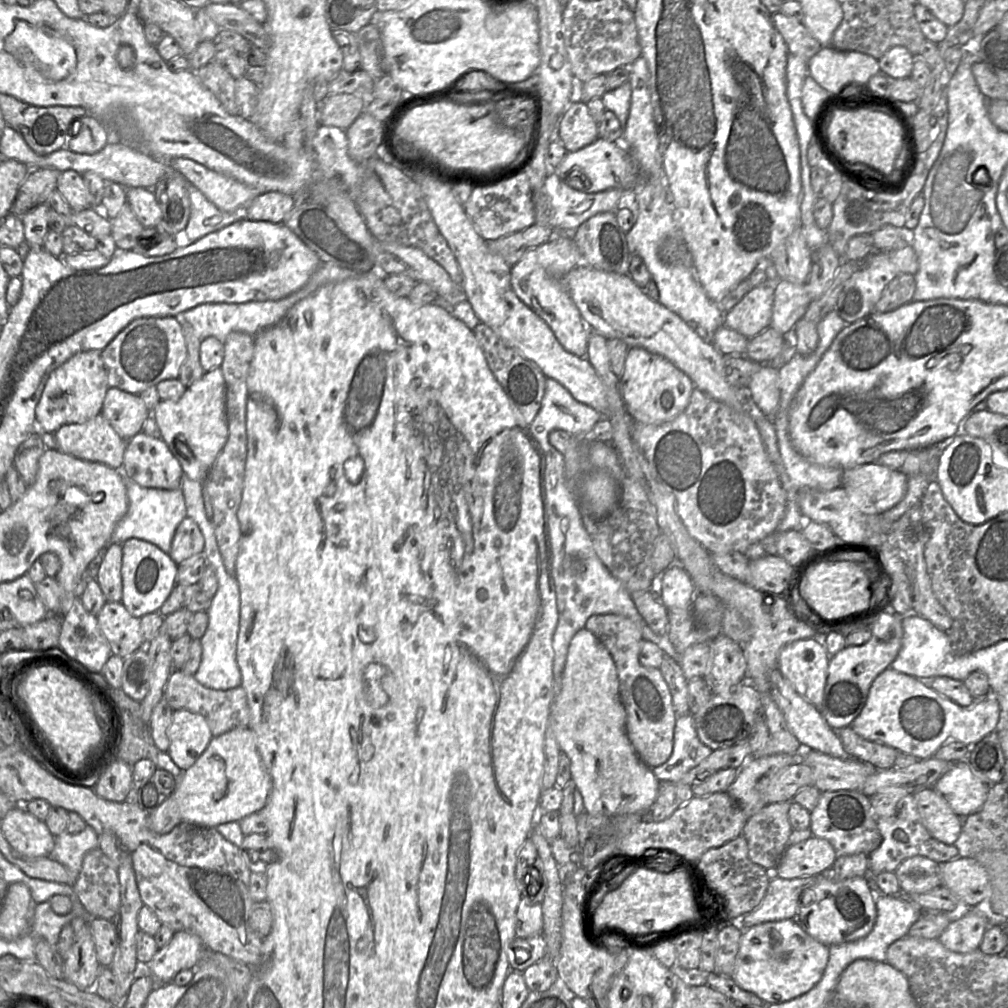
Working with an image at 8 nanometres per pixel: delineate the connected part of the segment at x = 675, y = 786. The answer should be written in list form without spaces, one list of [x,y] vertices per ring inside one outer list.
[[[661,782],[657,799],[649,810],[649,819],[661,822],[693,797],[690,785],[681,782]]]

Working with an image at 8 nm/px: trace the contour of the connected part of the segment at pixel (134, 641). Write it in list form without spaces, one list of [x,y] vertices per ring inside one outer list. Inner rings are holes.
[[[106,602],[97,615],[97,621],[111,654],[125,658],[145,649],[140,619],[132,616],[121,602]]]

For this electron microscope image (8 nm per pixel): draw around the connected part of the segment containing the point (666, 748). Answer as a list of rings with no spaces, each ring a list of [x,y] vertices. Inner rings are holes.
[[[596,614],[588,618],[585,629],[592,632],[607,648],[615,663],[620,699],[626,712],[625,730],[634,751],[649,768],[661,766],[672,754],[677,718],[670,690],[660,669],[644,667],[639,661],[643,641],[641,627],[626,616]]]

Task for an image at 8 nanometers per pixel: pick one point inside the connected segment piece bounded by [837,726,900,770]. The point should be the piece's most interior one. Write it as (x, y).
(880, 756)

